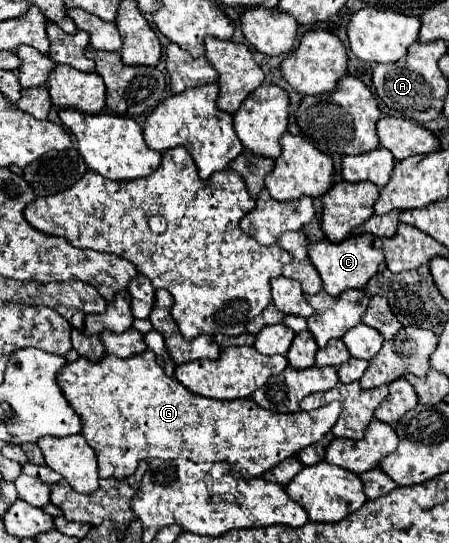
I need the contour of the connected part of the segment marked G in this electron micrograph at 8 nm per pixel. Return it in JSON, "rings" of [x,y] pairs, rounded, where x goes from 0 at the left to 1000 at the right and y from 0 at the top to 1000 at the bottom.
{"rings":[[[321,645],[316,652],[290,659],[258,659],[236,652],[227,663],[205,667],[196,659],[174,659],[169,667],[147,670],[129,689],[125,703],[160,744],[160,751],[183,770],[183,803],[209,825],[218,840],[218,873],[223,880],[285,880],[298,873],[312,847],[392,847],[414,843],[428,851],[503,851],[517,873],[535,877],[579,877],[592,866],[610,862],[628,847],[655,840],[673,825],[708,814],[735,788],[748,781],[757,762],[757,740],[735,740],[731,748],[704,751],[695,759],[650,759],[624,762],[601,759],[557,733],[548,737],[463,737],[454,729],[419,722],[396,700],[365,689],[365,681],[347,670],[347,656],[339,645]]]}

